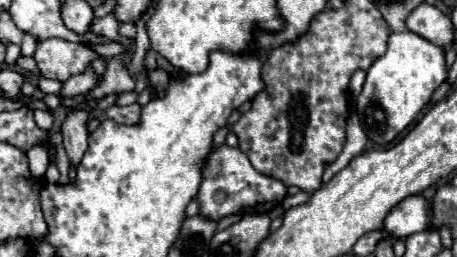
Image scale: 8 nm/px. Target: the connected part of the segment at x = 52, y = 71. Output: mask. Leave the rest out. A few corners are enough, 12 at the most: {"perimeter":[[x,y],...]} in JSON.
{"perimeter":[[50,38],[34,60],[44,78],[66,82],[98,54],[82,42]]}

